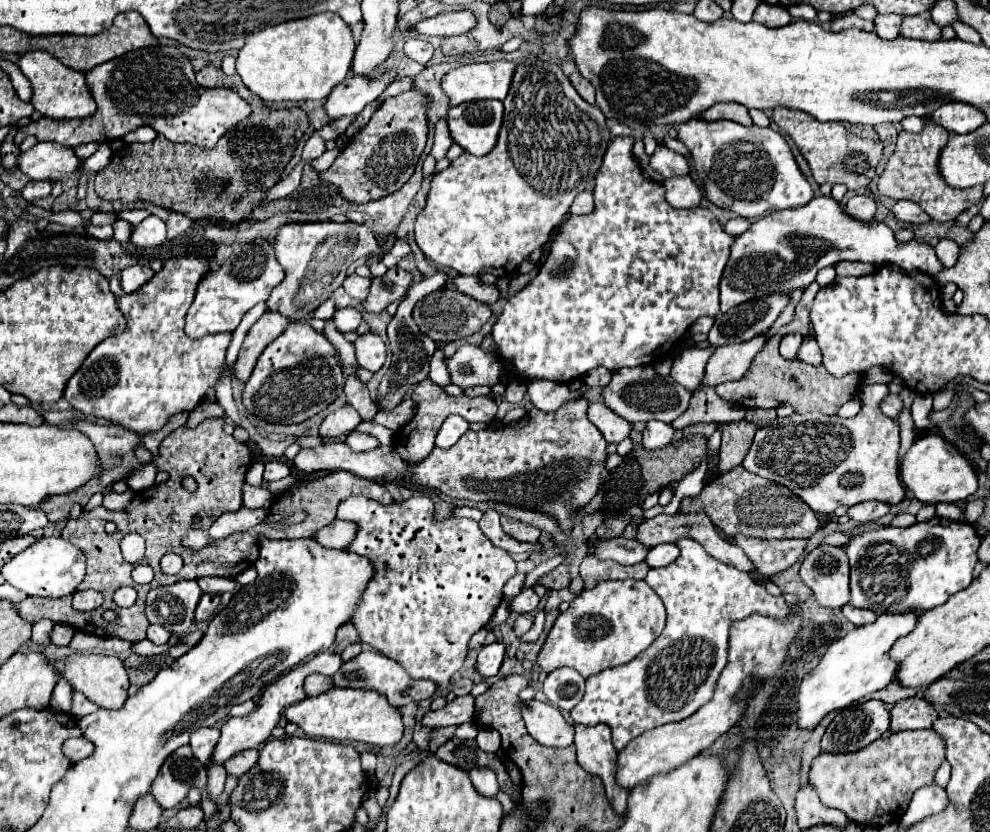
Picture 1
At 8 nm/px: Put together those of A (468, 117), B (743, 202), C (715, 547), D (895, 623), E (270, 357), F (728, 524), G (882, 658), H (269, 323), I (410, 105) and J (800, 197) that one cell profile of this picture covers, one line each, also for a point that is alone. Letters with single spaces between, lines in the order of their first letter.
A
B J
C
D G
E
F
H
I

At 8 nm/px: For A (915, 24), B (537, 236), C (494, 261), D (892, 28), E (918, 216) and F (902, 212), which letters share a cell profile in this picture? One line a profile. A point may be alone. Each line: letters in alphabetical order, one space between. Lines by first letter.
A
B C
D
E F

